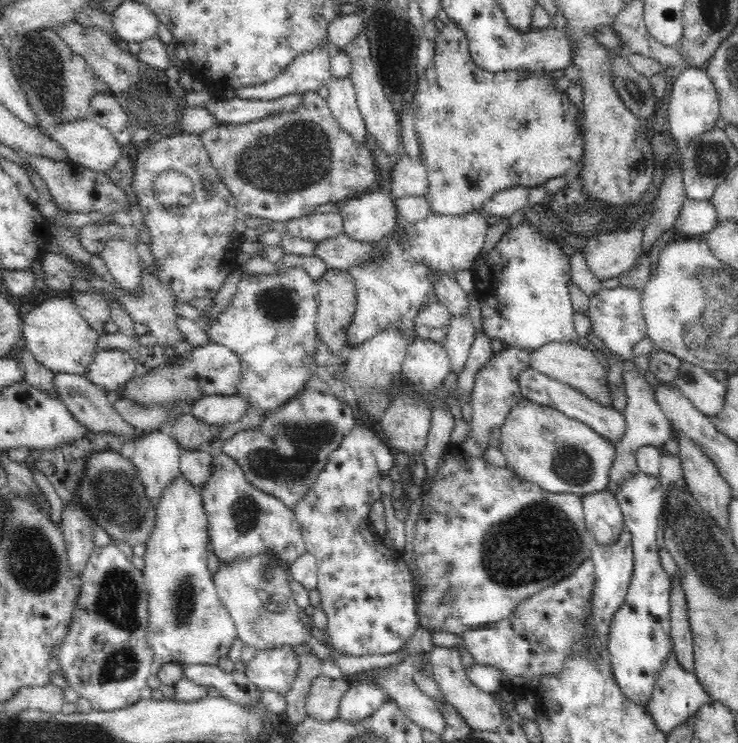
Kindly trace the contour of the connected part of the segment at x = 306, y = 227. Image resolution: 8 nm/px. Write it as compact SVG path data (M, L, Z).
M316 211L288 219L285 222L286 232L294 237L308 239L314 242L335 237L343 232L341 212L316 213Z

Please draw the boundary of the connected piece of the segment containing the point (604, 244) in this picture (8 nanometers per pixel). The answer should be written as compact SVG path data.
M642 225L592 235L582 249L590 271L598 279L616 278L632 268L643 253Z

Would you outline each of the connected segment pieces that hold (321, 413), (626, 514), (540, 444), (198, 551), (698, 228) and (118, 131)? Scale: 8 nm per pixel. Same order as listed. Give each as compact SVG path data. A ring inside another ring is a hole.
M304 390L300 396L274 409L271 419L262 426L242 430L225 440L220 451L240 463L250 484L293 508L328 464L330 452L354 428L354 415L348 404L334 396Z
M642 471L634 472L622 486L619 492L614 493L620 510L622 511L624 528L632 535L632 550L634 553L634 570L632 570L632 580L628 586L628 594L624 604L614 612L612 624L610 624L610 634L608 634L608 653L610 654L610 665L614 679L618 687L622 689L624 696L640 705L646 705L650 700L654 683L656 682L658 671L662 668L662 663L666 662L669 652L672 650L671 639L671 616L669 611L669 594L671 580L658 557L658 544L656 543L656 530L658 530L658 517L663 509L664 487L656 476L644 474Z
M524 397L522 400L518 400L518 404L514 408L510 409L500 428L499 440L494 444L505 456L505 469L514 471L523 480L536 484L552 494L568 492L580 497L607 489L612 460L616 456L615 443L604 439L602 435L598 435L590 425L572 419L558 409L535 404Z
M174 478L162 492L156 503L156 520L154 530L145 542L146 553L143 555L143 583L148 595L148 628L146 640L153 650L153 656L162 663L209 664L217 665L218 660L226 657L237 632L229 615L217 595L212 574L207 565L209 540L207 516L204 510L199 487L187 478Z
M683 200L678 218L671 226L676 233L689 238L699 238L710 232L717 224L717 214L710 200Z
M94 94L90 98L90 111L94 123L104 126L121 145L131 145L135 127L128 120L128 115L117 103L114 94Z

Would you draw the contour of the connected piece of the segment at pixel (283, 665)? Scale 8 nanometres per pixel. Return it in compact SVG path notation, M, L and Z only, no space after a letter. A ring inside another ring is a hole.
M280 646L259 650L247 662L245 675L260 691L272 690L284 694L295 679L300 648Z

